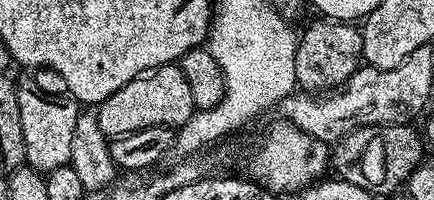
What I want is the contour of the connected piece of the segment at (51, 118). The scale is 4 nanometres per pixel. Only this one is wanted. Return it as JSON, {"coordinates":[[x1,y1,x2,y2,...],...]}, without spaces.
{"coordinates":[[20,79,16,85,18,109,22,109,22,137,26,137,27,166,41,173,67,167,70,164,70,148,74,138,74,125,78,121,82,107,75,99,47,95,32,79]]}

